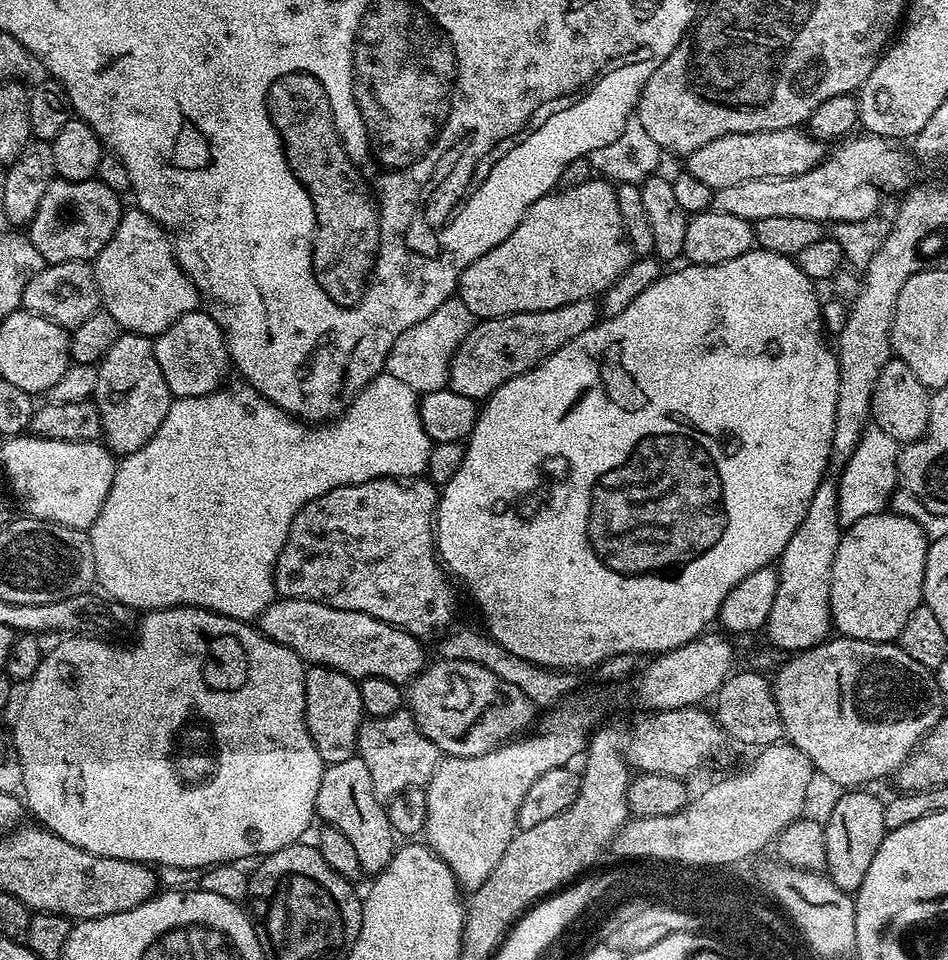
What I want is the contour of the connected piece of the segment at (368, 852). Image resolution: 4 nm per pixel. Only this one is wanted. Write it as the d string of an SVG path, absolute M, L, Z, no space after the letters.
M354 755L346 762L338 762L325 767L322 782L318 786L316 799L316 816L324 819L325 825L344 832L358 854L361 873L378 874L388 865L396 853L398 837L390 826L387 807L377 796L370 782L370 770L359 755Z

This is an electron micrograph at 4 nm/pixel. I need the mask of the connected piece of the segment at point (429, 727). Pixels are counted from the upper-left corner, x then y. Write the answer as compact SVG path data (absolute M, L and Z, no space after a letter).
M431 661L407 685L406 708L416 719L418 730L444 756L481 756L527 733L534 724L534 705L526 694L472 661Z

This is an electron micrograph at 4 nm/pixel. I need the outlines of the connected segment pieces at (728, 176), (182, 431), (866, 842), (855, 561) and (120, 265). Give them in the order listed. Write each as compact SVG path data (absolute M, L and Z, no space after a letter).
M800 128L726 134L722 138L714 138L714 142L706 142L706 146L698 150L687 153L686 171L694 174L698 182L706 182L706 186L715 190L722 186L734 186L737 182L746 182L750 178L797 176L815 168L825 155L825 145Z
M387 374L374 377L372 381L356 395L352 405L331 422L320 422L313 426L311 423L297 420L289 416L276 404L272 404L265 396L260 395L254 388L241 386L241 388L221 387L214 392L203 394L184 394L181 398L173 399L170 410L158 426L154 438L146 442L138 450L127 453L117 463L114 482L106 502L92 523L90 535L94 546L94 566L96 567L95 583L101 584L107 595L113 601L125 604L133 610L155 610L157 608L205 608L223 616L245 622L255 621L277 599L276 594L276 559L290 534L290 526L302 510L314 498L324 496L330 490L361 484L381 478L420 478L427 473L428 455L432 449L432 439L426 434L420 417L420 401L418 394L406 386L399 378Z
M848 790L832 804L828 812L828 820L823 821L826 838L826 875L842 891L855 894L862 886L862 878L866 878L866 870L870 870L870 862L874 862L874 854L878 854L878 846L882 846L886 829L882 822L884 800L876 797L872 790Z
M885 510L858 518L843 529L830 578L830 602L835 631L851 640L886 644L900 639L906 618L914 614L924 595L928 536L905 516Z
M129 208L129 212L121 211L110 242L96 255L96 281L103 311L111 314L121 330L155 338L178 322L178 318L197 311L202 297L176 261L176 249L168 231L141 208Z

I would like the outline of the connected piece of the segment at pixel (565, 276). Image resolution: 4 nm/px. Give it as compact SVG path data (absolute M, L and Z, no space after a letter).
M593 178L587 180L582 186L553 190L548 195L538 198L538 202L534 202L534 206L530 206L530 210L526 210L526 214L520 219L518 226L514 226L514 234L510 234L510 238L506 238L506 242L498 242L498 246L494 246L494 250L486 250L486 254L482 254L482 258L478 258L474 262L470 262L470 266L466 266L466 270L460 276L458 299L466 302L473 317L480 320L497 320L499 316L513 316L519 312L554 310L558 306L566 306L579 300L599 297L628 269L633 259L632 246L624 231L624 219L618 210L616 188L603 178Z

